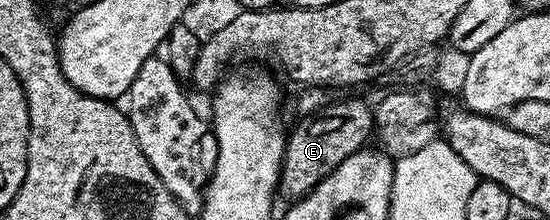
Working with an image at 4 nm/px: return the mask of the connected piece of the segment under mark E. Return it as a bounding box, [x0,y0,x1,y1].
[279,97,374,199]

